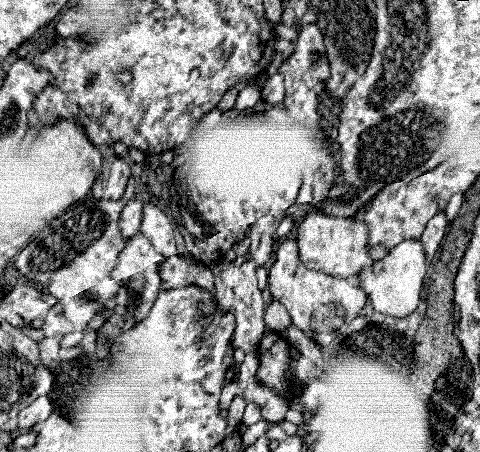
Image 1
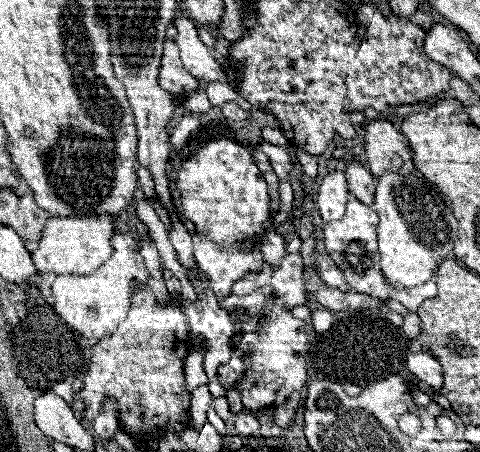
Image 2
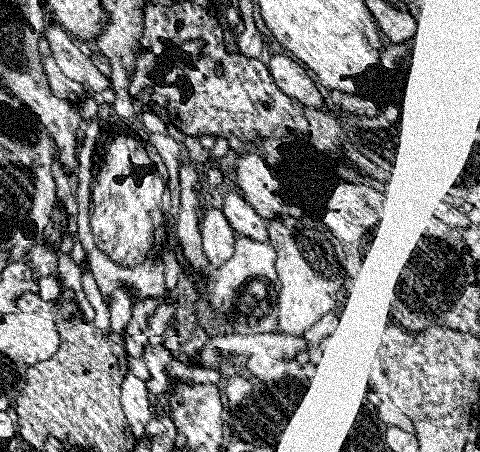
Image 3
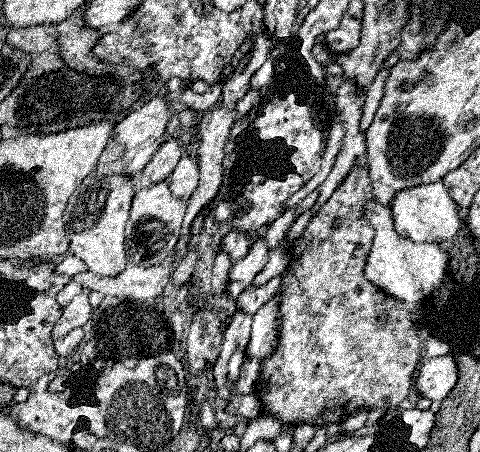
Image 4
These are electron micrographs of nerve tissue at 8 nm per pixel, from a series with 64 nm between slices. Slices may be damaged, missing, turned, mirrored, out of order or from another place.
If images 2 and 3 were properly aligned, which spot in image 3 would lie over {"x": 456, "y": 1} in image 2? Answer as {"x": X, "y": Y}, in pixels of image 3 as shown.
{"x": 299, "y": 36}

